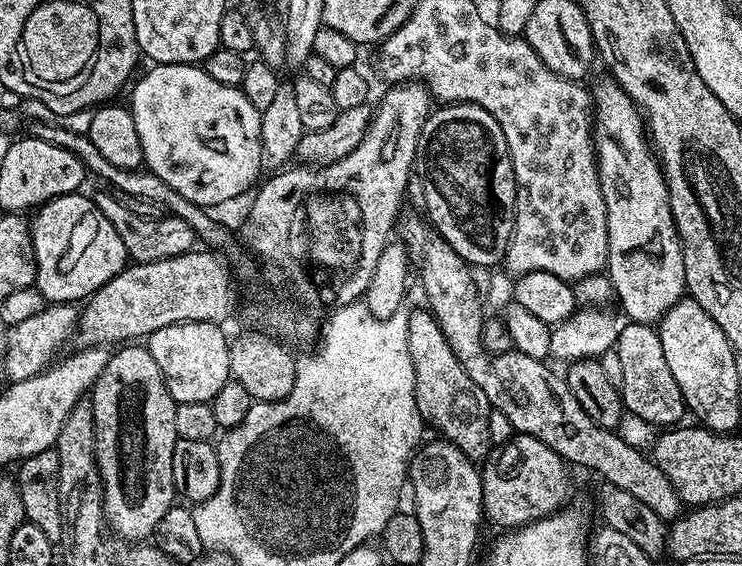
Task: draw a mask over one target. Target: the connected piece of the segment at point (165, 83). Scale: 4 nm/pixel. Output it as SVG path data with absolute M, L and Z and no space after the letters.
M157 64L149 69L140 81L135 81L136 89L133 90L130 101L147 171L190 202L203 206L224 204L227 200L242 195L252 183L255 185L261 179L261 113L250 106L244 93L239 88L222 86L222 82L210 78L203 67L194 64Z

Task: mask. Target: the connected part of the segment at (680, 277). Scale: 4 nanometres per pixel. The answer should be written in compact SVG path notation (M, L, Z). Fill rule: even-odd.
M645 135L600 136L594 140L596 146L596 169L602 186L602 198L606 202L606 230L608 231L608 267L606 275L612 281L615 299L620 308L634 324L655 325L664 317L666 310L685 299L686 270L682 262L680 235L670 210L668 187L664 181L664 170L654 157Z

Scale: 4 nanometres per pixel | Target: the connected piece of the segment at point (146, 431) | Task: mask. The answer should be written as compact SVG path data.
M136 342L129 343L127 347L117 347L109 355L106 370L102 370L96 379L90 399L96 427L96 461L100 467L100 481L104 484L104 518L107 527L118 534L119 539L147 541L153 535L162 514L166 514L166 510L178 500L172 469L174 446L178 439L174 430L176 404L170 398L170 390L166 390L158 362L154 362L147 350Z

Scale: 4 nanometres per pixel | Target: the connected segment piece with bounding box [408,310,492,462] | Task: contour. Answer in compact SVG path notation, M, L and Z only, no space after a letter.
M426 310L412 312L408 317L408 349L414 366L414 398L425 425L437 428L439 435L454 445L473 462L480 462L490 451L488 435L492 424L488 421L490 405L486 394L466 374L456 361L454 350L446 342L438 322Z

